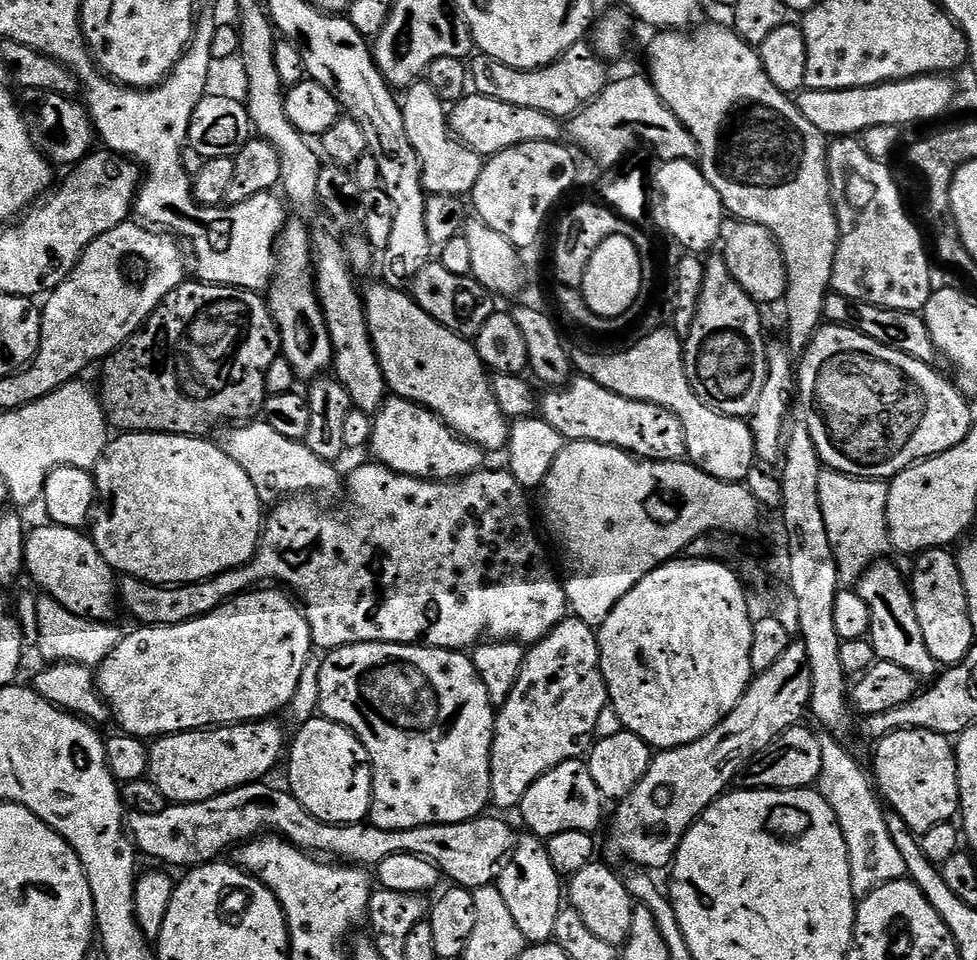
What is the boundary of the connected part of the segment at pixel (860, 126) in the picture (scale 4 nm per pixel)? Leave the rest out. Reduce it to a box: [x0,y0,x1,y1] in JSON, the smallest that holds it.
[795,74,956,138]

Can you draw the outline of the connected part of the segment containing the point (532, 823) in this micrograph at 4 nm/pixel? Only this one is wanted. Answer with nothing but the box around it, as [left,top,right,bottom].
[518,759,606,838]

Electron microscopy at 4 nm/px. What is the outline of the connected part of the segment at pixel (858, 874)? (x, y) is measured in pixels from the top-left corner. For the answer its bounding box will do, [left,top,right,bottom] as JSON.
[818,734,908,898]

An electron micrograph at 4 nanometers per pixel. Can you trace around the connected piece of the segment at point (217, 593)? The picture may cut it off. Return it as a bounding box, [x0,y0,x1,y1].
[118,462,570,650]

